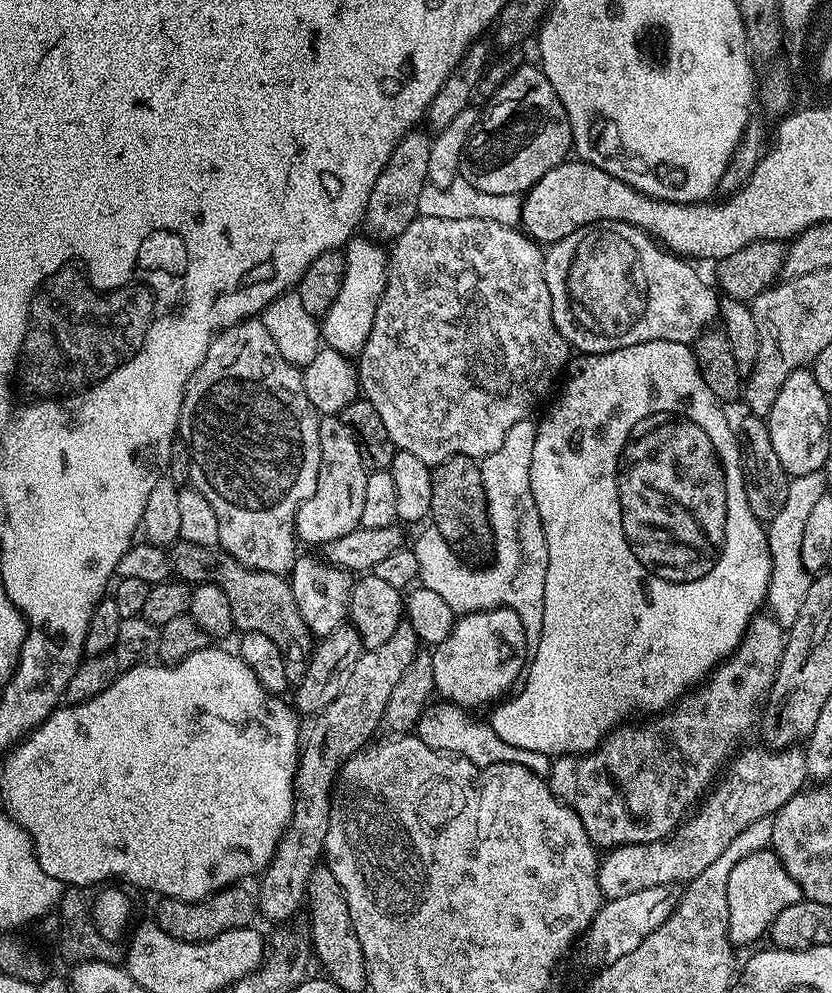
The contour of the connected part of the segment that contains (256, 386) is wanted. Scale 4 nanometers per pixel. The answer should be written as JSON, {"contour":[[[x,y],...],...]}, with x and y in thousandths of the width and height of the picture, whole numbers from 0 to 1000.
{"contour":[[[311,320],[287,322],[281,328],[267,331],[252,344],[248,361],[233,373],[228,385],[221,394],[221,404],[216,414],[215,442],[221,444],[228,457],[228,477],[226,482],[230,490],[233,490],[245,498],[248,506],[257,510],[257,519],[262,522],[263,551],[273,554],[291,570],[304,572],[311,576],[323,576],[345,581],[356,569],[358,559],[358,545],[356,542],[356,519],[362,510],[377,497],[377,489],[382,485],[382,469],[385,468],[385,450],[382,449],[382,429],[385,428],[385,416],[368,401],[365,392],[365,380],[362,372],[355,371],[339,356],[334,356],[334,348],[329,348],[329,340],[325,340],[320,328]]]}

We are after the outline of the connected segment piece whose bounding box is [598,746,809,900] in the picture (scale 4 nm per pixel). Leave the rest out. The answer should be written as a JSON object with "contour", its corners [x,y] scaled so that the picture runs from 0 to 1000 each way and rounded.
{"contour":[[[927,751],[917,752],[899,753],[894,758],[891,756],[869,778],[870,787],[868,781],[864,789],[850,799],[845,809],[802,846],[787,846],[780,850],[748,850],[734,855],[721,868],[719,888],[722,899],[731,906],[737,906],[752,904],[752,900],[763,900],[767,896],[781,896],[784,892],[821,891],[844,880],[853,868],[861,867],[873,857],[873,852],[877,852],[877,848],[882,848],[882,844],[897,836],[897,832],[911,828],[911,824],[931,822],[936,814],[945,812],[945,808],[950,808],[950,804],[954,804],[954,800],[968,793],[972,784],[971,772],[960,752],[948,751],[936,755]]]}

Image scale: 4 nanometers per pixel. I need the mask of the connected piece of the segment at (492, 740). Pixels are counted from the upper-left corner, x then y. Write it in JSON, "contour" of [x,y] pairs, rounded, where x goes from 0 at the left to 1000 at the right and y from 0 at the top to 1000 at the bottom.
{"contour":[[[529,707],[524,713],[518,712],[505,722],[500,732],[500,740],[512,751],[524,757],[537,757],[538,760],[549,760],[560,763],[576,773],[588,773],[596,769],[627,769],[643,778],[644,781],[657,782],[663,774],[665,764],[647,756],[627,755],[626,752],[606,747],[594,738],[588,728],[567,725],[564,718],[553,710],[542,707]]]}

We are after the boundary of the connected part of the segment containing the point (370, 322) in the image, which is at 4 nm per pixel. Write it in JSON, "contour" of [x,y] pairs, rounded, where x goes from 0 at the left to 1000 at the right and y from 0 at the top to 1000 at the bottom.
{"contour":[[[438,236],[424,237],[412,251],[416,272],[411,292],[406,292],[406,300],[401,300],[401,308],[387,320],[387,342],[393,349],[406,352],[419,361],[431,360],[438,351],[440,340],[445,336],[445,328],[450,328],[450,316],[454,312],[454,304],[466,287],[465,253],[460,254],[453,243]]]}

